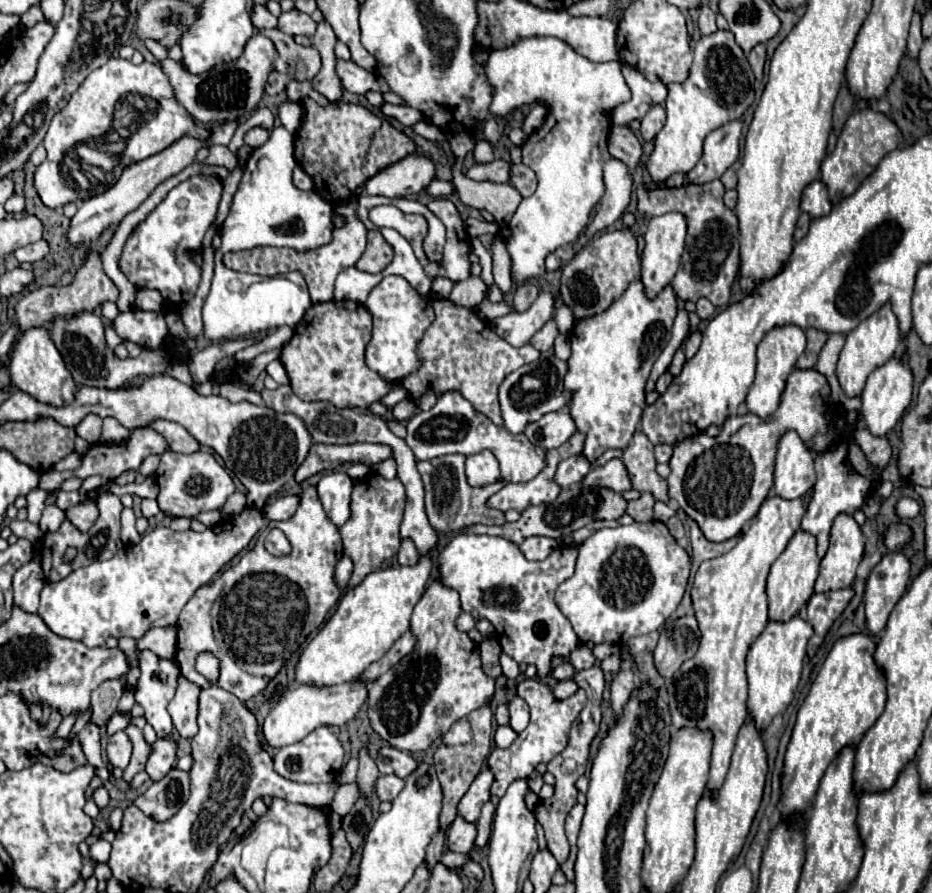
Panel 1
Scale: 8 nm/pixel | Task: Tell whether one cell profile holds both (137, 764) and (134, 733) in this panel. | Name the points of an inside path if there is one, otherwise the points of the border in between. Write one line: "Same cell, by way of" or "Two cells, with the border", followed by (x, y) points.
Same cell, by way of (137, 756)

